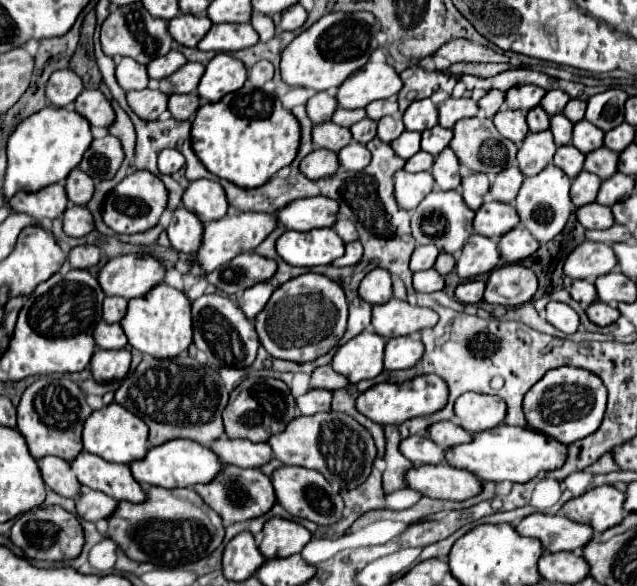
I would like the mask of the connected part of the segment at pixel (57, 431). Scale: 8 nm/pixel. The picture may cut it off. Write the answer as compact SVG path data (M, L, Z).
M42 376L22 394L18 404L18 430L26 438L28 450L34 458L52 454L70 462L82 450L82 424L90 412L92 408L86 404L78 384L74 384L70 378Z

